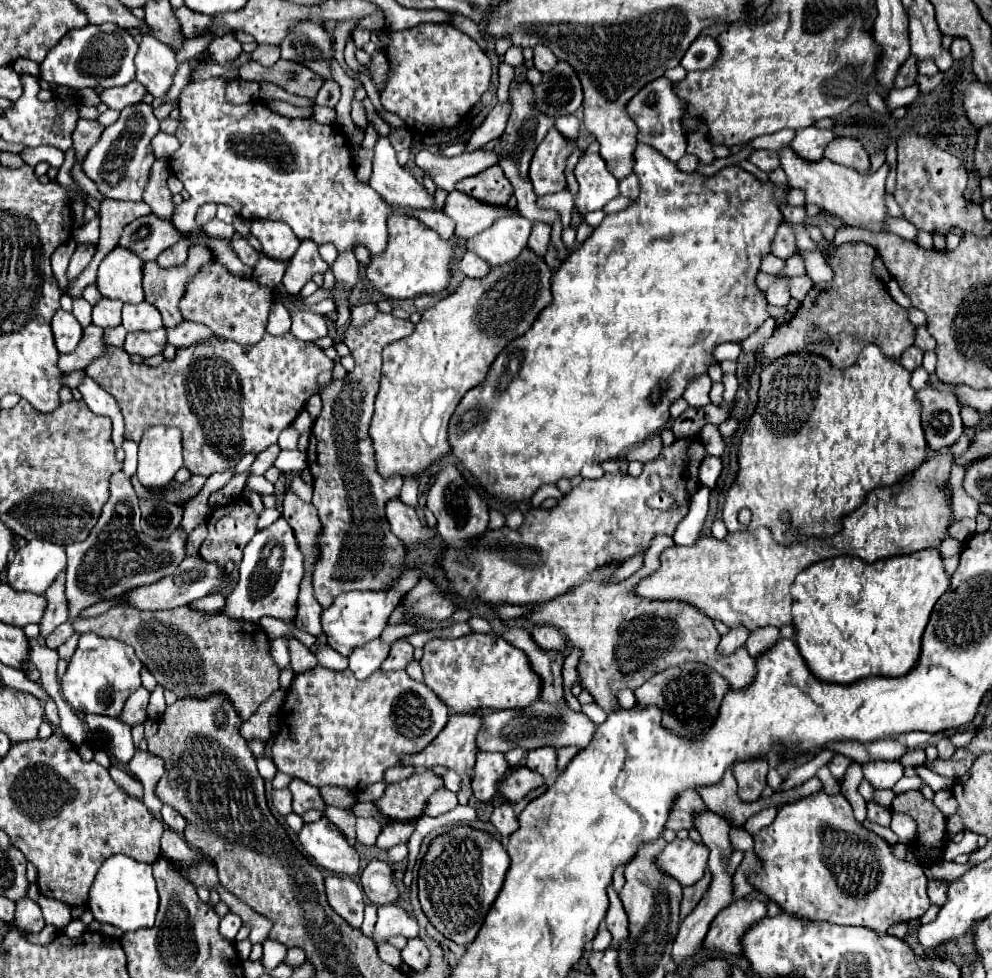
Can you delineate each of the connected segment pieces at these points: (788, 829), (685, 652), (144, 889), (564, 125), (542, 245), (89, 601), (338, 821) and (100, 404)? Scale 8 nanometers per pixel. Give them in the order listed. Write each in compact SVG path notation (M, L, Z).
M818 791L810 797L782 805L774 823L754 835L754 853L762 863L760 871L748 873L750 881L754 881L756 891L778 903L784 913L796 915L800 919L868 927L876 933L886 933L886 929L894 923L920 919L930 907L926 895L928 879L922 867L896 859L892 845L888 845L882 837L866 831L854 819L852 805L842 793L828 795L824 791Z
M656 537L644 555L644 565L630 579L616 585L588 581L568 591L568 595L536 605L536 611L526 615L534 625L548 623L564 631L572 647L582 649L582 659L578 663L580 681L606 713L620 707L616 699L618 691L638 689L652 675L686 661L704 661L712 665L712 669L730 681L732 689L744 689L756 677L756 661L744 647L732 653L732 657L720 657L716 653L718 631L714 621L700 609L684 601L650 601L636 595L636 583L660 567L662 551L672 545L672 537Z
M110 855L98 869L98 875L88 891L88 909L92 911L98 923L114 925L124 933L142 927L144 929L152 927L158 909L158 891L152 867L148 863L132 861L130 857L124 855Z
M564 115L564 117L558 117L556 119L556 129L568 137L570 141L576 141L578 137L578 127L580 127L580 121L574 117L574 115Z
M534 223L534 227L532 227L532 237L530 237L528 247L530 247L538 257L544 257L546 251L548 251L548 243L550 243L550 227L544 225L544 223Z
M122 471L114 473L110 479L110 499L102 509L102 515L82 543L72 543L66 547L68 569L66 569L66 599L70 609L70 619L74 619L82 609L118 597L134 587L150 585L168 577L186 557L188 535L182 529L176 529L166 539L148 537L142 533L136 517L128 517L128 507L136 507L138 497Z
M326 807L326 819L332 821L332 825L338 827L340 833L344 833L348 839L356 839L356 817L348 809L338 809L338 807Z
M86 377L78 391L82 393L84 401L88 403L88 407L98 413L98 415L108 415L112 419L114 431L112 431L112 441L116 447L122 445L122 437L124 437L124 419L122 413L114 401L114 397L110 393L106 393L104 389L100 389L100 385L96 385L96 381L92 377Z

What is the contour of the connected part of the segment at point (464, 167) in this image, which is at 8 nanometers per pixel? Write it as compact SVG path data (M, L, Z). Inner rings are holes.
M426 149L416 153L416 165L422 171L428 171L436 187L454 191L454 185L466 177L482 173L490 165L498 163L498 155L488 149L476 149L476 153L462 153L458 157L442 157Z

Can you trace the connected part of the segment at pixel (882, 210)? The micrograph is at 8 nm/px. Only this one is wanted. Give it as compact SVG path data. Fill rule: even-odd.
M780 149L780 161L782 169L788 175L790 187L806 191L806 205L818 205L820 209L838 217L848 227L860 227L872 233L884 231L884 221L888 217L884 201L884 181L888 175L886 163L876 173L860 175L854 169L836 165L828 159L816 161L816 165L804 165L804 161L800 161L800 157L796 157L796 153L792 153L790 149Z

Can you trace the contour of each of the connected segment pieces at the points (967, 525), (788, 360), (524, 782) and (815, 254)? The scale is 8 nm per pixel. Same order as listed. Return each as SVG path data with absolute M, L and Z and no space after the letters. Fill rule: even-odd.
M962 519L962 521L956 521L956 525L952 525L950 529L950 537L966 543L972 535L976 533L976 519Z
M868 345L848 369L836 369L816 355L782 357L762 369L760 381L758 407L738 449L740 471L726 493L722 511L730 533L744 529L738 523L738 511L746 507L752 511L748 531L768 527L780 545L792 543L786 539L786 531L792 531L798 539L832 537L840 533L842 519L860 507L872 489L898 483L928 459L928 445L920 425L920 405L916 405L916 393L908 383L910 373L898 361L884 357L876 345Z
M518 767L514 769L502 783L502 795L510 801L510 803L518 803L520 799L524 799L532 789L546 785L546 779L540 773L530 771L528 767Z
M796 249L796 253L804 259L806 275L814 283L832 281L832 269L828 267L828 263L826 263L826 259L824 259L824 255L820 251L802 251L802 249Z

